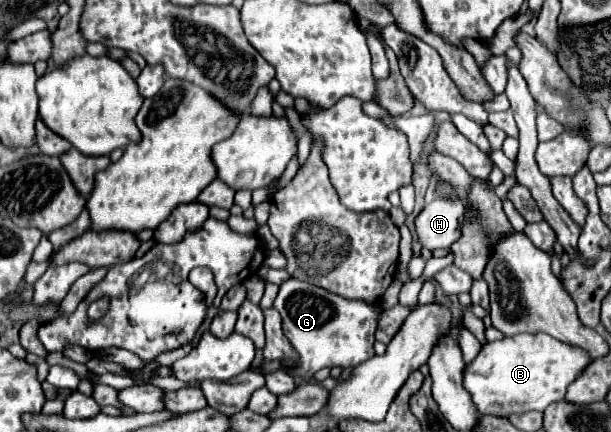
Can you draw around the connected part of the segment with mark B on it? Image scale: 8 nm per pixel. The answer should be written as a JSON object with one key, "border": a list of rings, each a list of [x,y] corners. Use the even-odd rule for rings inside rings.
{"border":[[[520,334],[512,338],[502,338],[496,342],[488,342],[482,346],[476,360],[464,368],[464,388],[472,394],[472,400],[482,416],[508,416],[522,414],[530,410],[546,410],[552,402],[564,400],[568,386],[592,364],[592,358],[586,350],[576,348],[566,342],[558,342],[546,334]]]}

